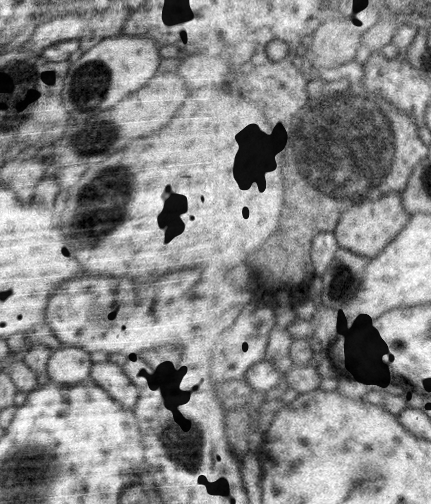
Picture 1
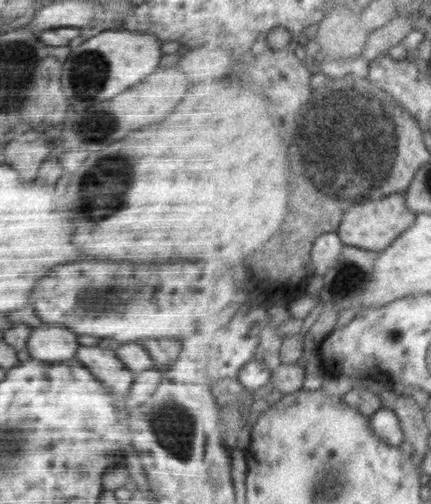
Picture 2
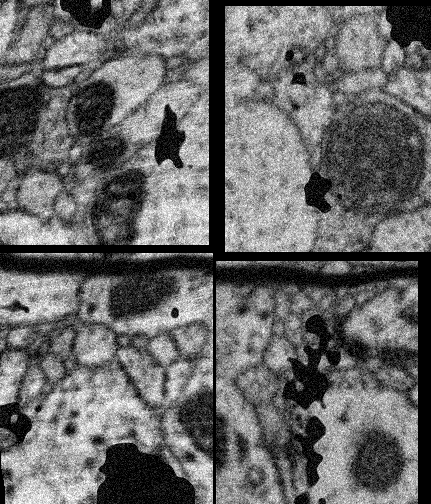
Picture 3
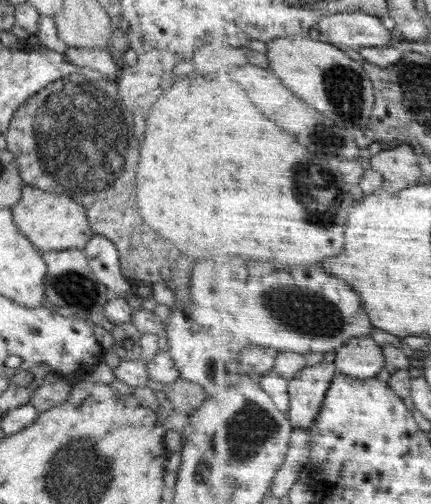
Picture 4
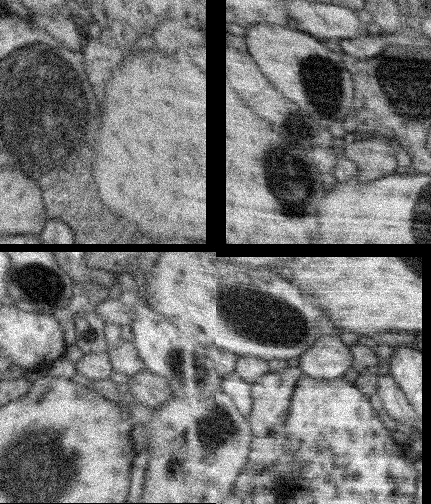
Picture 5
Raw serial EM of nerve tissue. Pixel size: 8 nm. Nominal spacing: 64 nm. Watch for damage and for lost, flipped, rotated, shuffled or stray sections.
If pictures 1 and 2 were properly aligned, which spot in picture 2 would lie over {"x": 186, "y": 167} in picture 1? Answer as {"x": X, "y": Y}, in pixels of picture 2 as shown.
{"x": 184, "y": 162}

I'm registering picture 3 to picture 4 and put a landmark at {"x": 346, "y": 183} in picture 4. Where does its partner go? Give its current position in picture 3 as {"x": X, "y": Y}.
{"x": 91, "y": 198}

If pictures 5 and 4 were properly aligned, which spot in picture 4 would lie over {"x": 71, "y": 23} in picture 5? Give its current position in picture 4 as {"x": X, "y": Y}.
{"x": 107, "y": 53}

